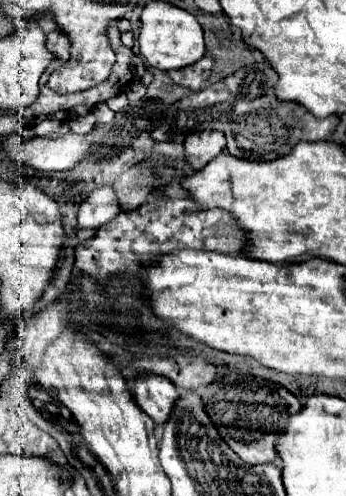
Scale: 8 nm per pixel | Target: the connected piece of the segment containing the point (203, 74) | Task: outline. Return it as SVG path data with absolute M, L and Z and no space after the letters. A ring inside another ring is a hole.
M205 53L197 63L193 65L187 65L185 69L173 69L173 71L167 71L167 75L177 83L177 85L183 85L183 87L189 87L193 91L199 91L203 87L203 83L209 79L211 75L211 69L215 65L215 59Z

